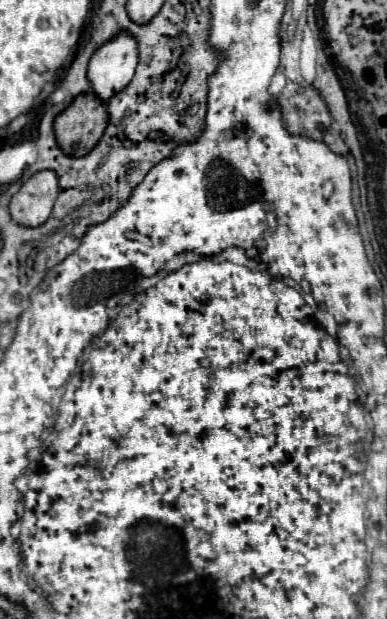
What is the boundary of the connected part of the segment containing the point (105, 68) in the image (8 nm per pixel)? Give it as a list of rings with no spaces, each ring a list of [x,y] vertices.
[[[120,30],[90,58],[88,80],[100,100],[108,100],[132,80],[138,66],[138,44],[128,30]]]

